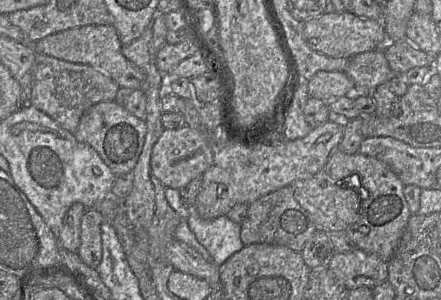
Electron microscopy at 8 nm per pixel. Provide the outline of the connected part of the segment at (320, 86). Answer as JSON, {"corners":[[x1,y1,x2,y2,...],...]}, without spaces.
{"corners":[[319,71,306,84,310,97,325,102,345,95,354,99,354,83,344,71]]}

